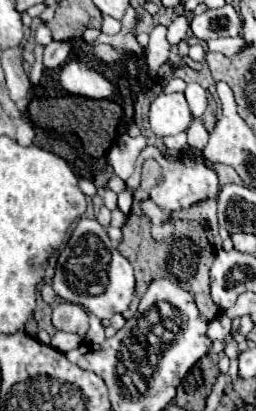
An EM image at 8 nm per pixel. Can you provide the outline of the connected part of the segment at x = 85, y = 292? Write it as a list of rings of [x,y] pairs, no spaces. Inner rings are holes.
[[[81,218],[67,246],[59,254],[59,262],[53,278],[55,294],[61,300],[83,306],[99,320],[105,320],[117,312],[123,312],[131,304],[133,288],[135,288],[133,268],[129,260],[117,252],[117,248],[107,236],[107,230],[97,220]],[[91,292],[101,292],[101,294],[91,294]]]

